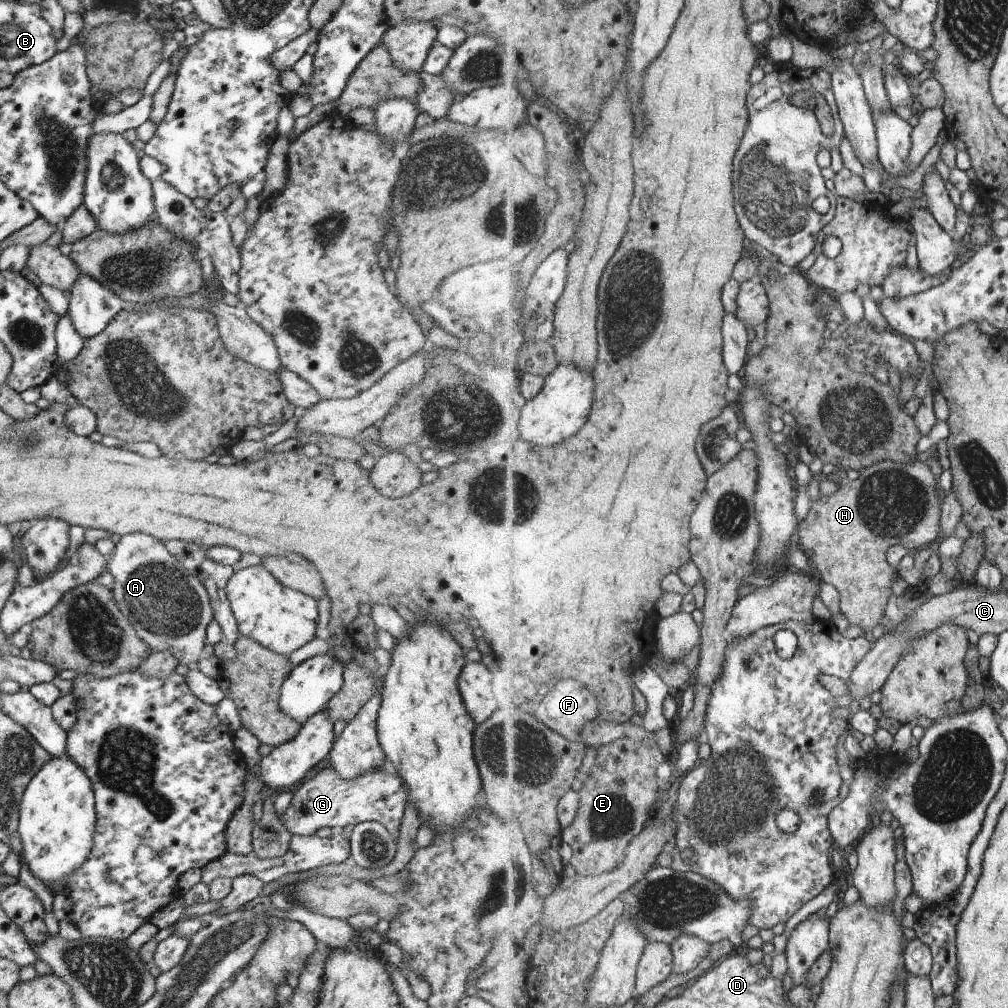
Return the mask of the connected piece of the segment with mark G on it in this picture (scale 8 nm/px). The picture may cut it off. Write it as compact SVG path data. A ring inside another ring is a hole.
M387 760L382 767L369 769L348 779L342 779L333 767L325 766L307 777L292 793L286 810L280 815L276 814L291 835L312 835L315 830L325 826L333 831L347 831L357 823L377 821L396 840L403 808L408 800L404 782Z

